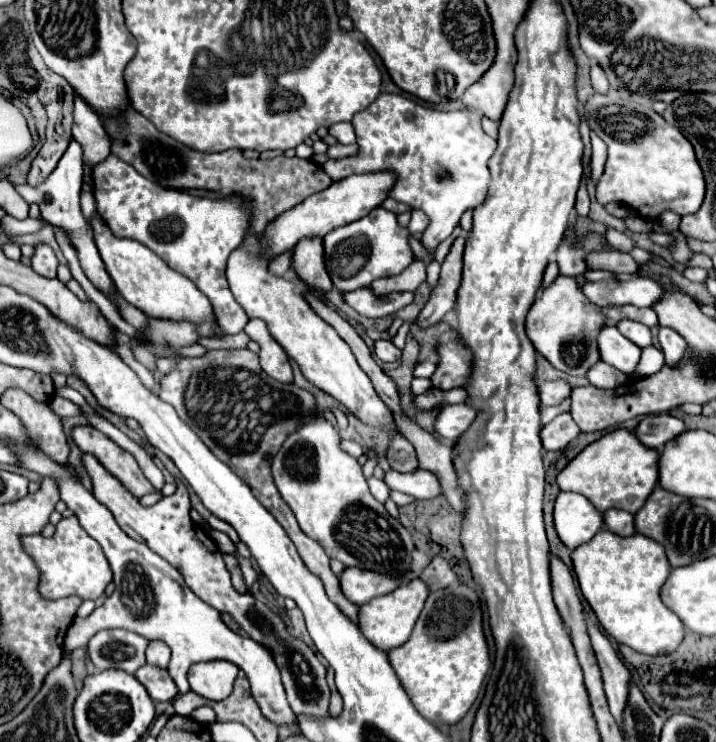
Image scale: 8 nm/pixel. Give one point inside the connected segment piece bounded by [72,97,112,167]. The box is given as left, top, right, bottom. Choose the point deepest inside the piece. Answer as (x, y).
(88, 130)

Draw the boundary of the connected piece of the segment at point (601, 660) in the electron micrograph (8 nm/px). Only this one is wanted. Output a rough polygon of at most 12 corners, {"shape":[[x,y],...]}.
{"shape":[[584,613],[610,713],[620,723],[630,671]]}

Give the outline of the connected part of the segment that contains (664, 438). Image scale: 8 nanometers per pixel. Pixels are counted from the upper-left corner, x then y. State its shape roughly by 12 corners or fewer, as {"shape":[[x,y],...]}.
{"shape":[[672,415],[644,417],[636,437],[652,449],[686,431]]}

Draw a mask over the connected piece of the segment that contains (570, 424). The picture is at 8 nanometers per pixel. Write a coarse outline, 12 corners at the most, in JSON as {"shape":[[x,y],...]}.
{"shape":[[570,413],[554,417],[542,427],[546,451],[566,447],[580,427]]}

